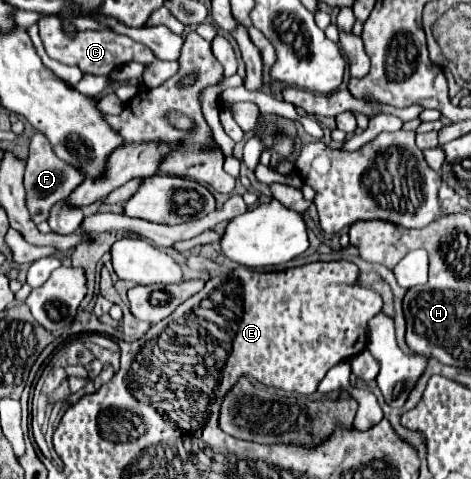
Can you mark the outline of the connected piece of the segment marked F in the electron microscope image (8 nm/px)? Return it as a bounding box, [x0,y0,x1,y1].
[25,133,83,223]

